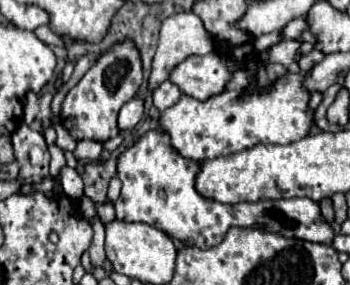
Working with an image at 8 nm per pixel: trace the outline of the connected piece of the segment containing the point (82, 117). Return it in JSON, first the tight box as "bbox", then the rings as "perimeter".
{"bbox":[61,40,143,140],"perimeter":[[[133,40],[115,42],[105,50],[85,76],[67,92],[61,106],[61,124],[75,140],[109,140],[121,130],[117,126],[117,114],[125,102],[129,102],[143,82],[141,56]]]}

